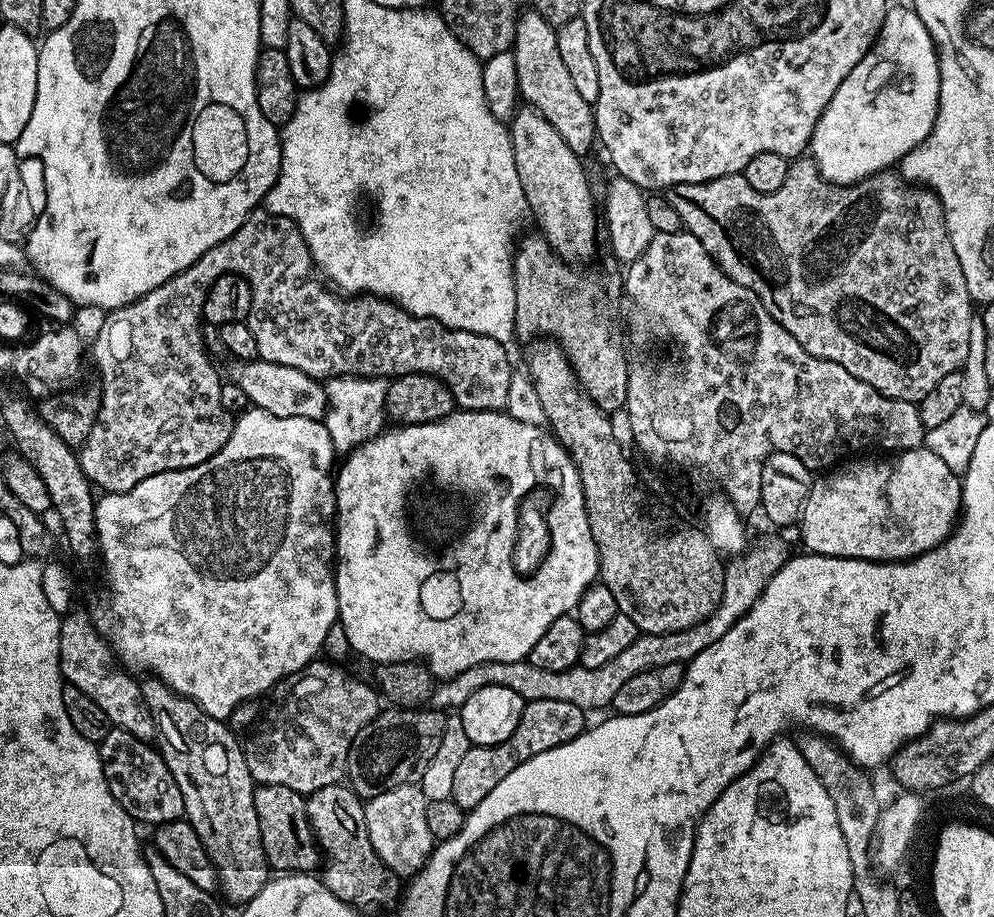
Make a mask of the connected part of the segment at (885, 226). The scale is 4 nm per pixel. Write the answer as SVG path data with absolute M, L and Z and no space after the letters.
M800 158L789 163L788 177L774 194L758 194L758 190L750 190L750 182L742 174L723 176L707 180L701 184L679 184L667 189L667 200L682 218L684 228L702 242L702 246L712 256L722 271L738 286L746 286L766 306L766 310L783 326L792 337L807 350L811 356L820 360L829 360L841 364L854 378L874 386L884 396L892 400L927 401L930 390L946 378L946 374L959 372L964 365L966 350L970 344L970 322L974 319L972 312L973 298L968 293L966 274L962 274L962 262L958 262L958 254L954 254L954 246L950 242L948 227L944 221L944 207L936 193L927 186L917 186L904 179L896 170L876 172L856 184L829 184L823 180L816 169L816 161L811 158Z

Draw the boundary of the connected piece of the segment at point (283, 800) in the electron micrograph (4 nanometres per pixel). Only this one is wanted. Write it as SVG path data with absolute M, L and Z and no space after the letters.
M259 785L254 793L254 810L258 814L258 830L262 834L262 850L269 869L280 874L312 874L321 867L322 853L308 820L308 805L290 786Z

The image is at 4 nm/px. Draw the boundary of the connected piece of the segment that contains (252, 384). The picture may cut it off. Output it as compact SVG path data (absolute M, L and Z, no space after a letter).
M254 359L235 365L230 380L246 392L249 405L261 408L278 418L310 418L323 421L328 411L325 385L315 376L294 370L294 366L282 366L278 362Z

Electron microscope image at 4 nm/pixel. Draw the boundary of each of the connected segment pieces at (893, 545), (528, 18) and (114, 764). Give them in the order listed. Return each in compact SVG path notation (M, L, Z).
M927 446L899 453L895 457L896 465L877 488L875 462L860 459L864 458L849 459L844 462L849 464L841 463L817 475L809 486L808 497L804 499L798 521L800 536L809 553L818 556L845 556L865 562L906 561L937 548L942 541L947 540L958 520L958 476L944 465L938 454L931 452Z
M534 10L521 11L516 22L516 43L511 49L516 63L516 80L520 86L520 95L531 107L540 113L558 134L562 134L566 146L574 150L576 155L584 158L597 143L596 114L593 105L578 94L566 65L562 63L562 54L558 54L558 38L556 28L546 22Z
M117 727L108 732L98 747L111 793L136 823L159 826L183 817L182 790L178 790L178 782L174 782L174 774L170 774L166 762L160 757L159 749Z

